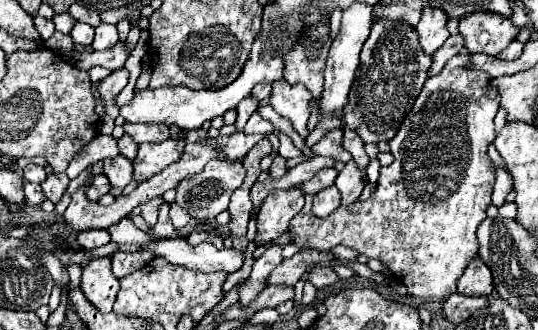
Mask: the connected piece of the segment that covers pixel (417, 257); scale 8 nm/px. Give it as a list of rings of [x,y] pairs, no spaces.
[[[458,53],[438,75],[424,83],[424,89],[402,121],[398,135],[390,139],[394,161],[388,167],[380,167],[376,191],[368,201],[338,207],[326,219],[318,219],[312,213],[298,213],[290,221],[290,239],[300,251],[330,251],[336,245],[346,245],[368,259],[380,259],[392,269],[394,277],[402,279],[414,305],[420,305],[426,299],[440,301],[436,297],[450,297],[456,293],[458,277],[464,273],[470,259],[478,255],[476,229],[486,219],[496,179],[496,169],[488,157],[488,145],[496,137],[494,117],[498,113],[498,91],[490,91],[492,77],[486,71],[468,65],[470,53]]]

